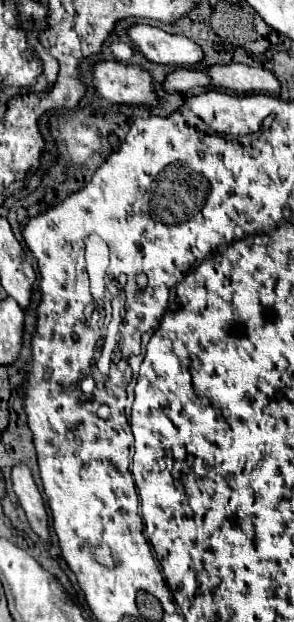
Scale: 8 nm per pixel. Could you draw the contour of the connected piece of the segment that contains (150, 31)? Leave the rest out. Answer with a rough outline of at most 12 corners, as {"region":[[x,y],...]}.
{"region":[[131,25],[129,39],[149,61],[195,65],[203,51],[187,37]]}

